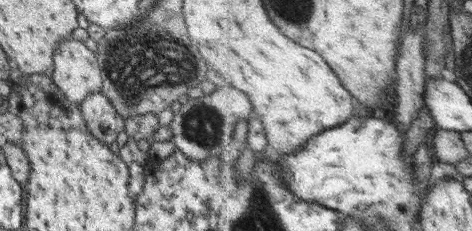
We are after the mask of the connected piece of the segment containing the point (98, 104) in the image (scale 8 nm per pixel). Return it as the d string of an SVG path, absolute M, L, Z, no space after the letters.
M100 91L88 94L78 106L85 128L94 138L108 145L120 136L124 122Z

